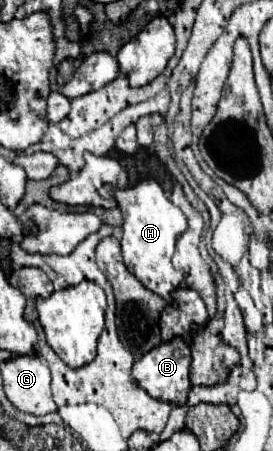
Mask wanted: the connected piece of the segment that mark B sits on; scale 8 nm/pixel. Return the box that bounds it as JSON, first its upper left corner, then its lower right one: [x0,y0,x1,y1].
[132,338,190,404]

